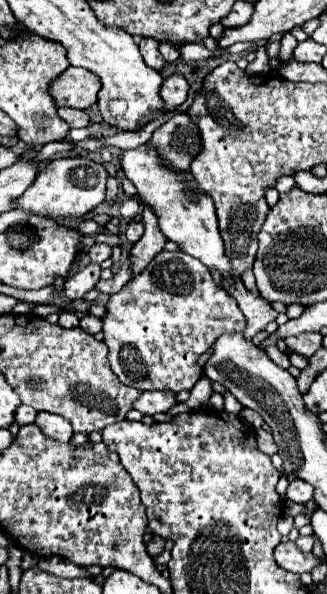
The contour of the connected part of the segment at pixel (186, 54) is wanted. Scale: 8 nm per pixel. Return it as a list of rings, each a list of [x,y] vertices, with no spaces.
[[[185,44],[180,47],[180,57],[183,60],[202,60],[213,57],[219,57],[223,55],[225,52],[223,49],[217,49],[215,51],[209,51],[202,44]]]

